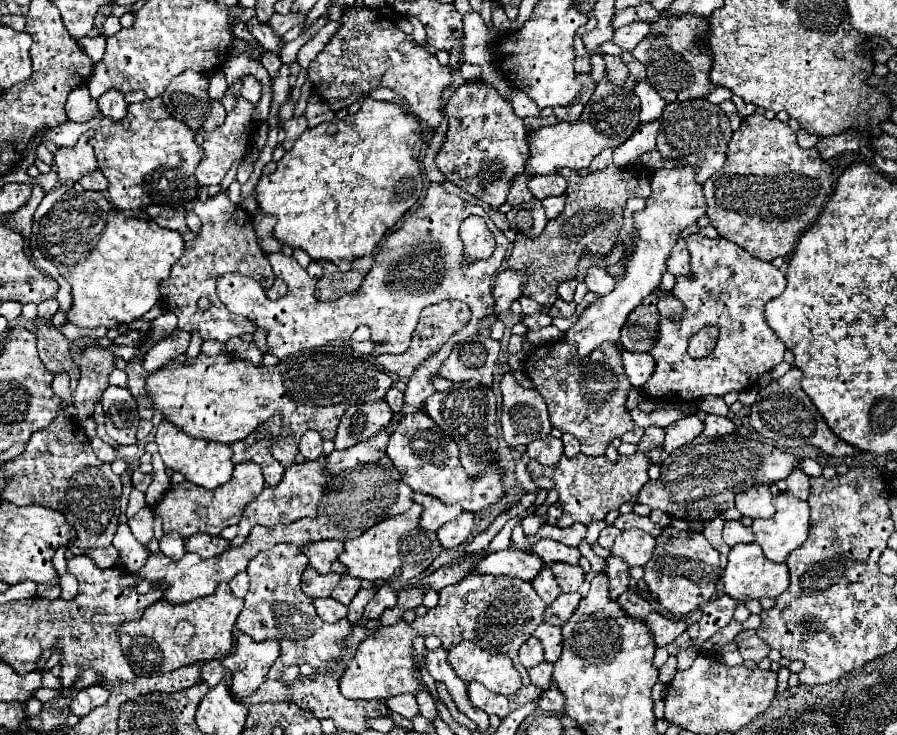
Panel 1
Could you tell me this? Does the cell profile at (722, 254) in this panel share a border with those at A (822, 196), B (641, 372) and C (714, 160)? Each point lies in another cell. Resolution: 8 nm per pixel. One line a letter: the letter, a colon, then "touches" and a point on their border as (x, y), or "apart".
A: touches (744, 249)
B: touches (653, 369)
C: apart

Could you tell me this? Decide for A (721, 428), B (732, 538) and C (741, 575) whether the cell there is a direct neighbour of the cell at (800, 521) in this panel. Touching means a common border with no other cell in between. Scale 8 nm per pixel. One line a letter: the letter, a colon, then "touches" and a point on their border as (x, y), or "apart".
A: apart
B: touches (752, 533)
C: touches (765, 555)

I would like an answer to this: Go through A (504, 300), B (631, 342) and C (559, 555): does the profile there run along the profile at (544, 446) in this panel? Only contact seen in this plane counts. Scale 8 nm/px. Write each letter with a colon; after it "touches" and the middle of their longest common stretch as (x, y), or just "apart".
A: apart
B: apart
C: apart

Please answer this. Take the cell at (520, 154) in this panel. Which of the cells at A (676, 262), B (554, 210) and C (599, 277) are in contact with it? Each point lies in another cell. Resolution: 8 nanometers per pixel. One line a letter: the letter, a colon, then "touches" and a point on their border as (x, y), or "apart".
A: apart
B: apart
C: apart

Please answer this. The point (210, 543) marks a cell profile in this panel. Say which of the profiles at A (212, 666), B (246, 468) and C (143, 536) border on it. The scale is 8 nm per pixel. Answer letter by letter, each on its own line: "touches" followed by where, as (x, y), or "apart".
A: apart
B: touches (202, 533)
C: apart

